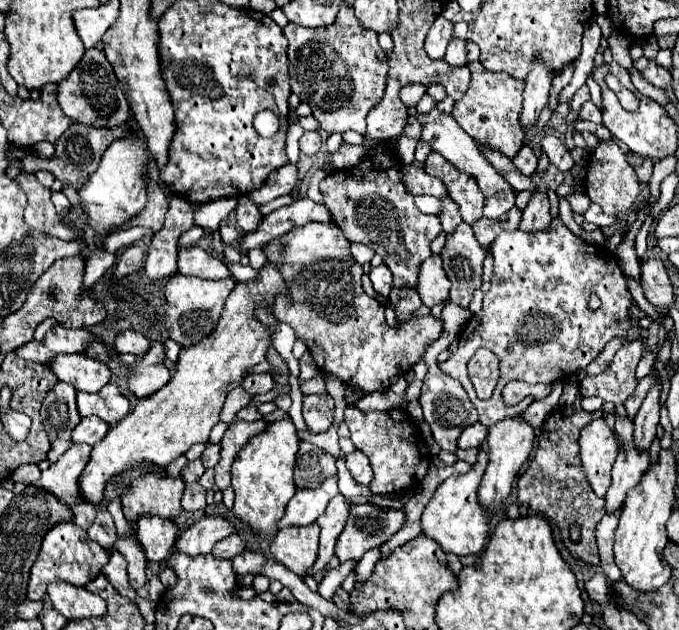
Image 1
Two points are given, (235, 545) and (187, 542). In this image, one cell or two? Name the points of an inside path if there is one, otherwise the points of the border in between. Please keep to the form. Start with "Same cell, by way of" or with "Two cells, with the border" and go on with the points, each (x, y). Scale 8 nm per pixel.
Two cells, with the border (211, 554), (214, 545), (218, 543), (218, 541), (221, 541), (222, 539), (229, 537), (231, 534), (236, 533)

